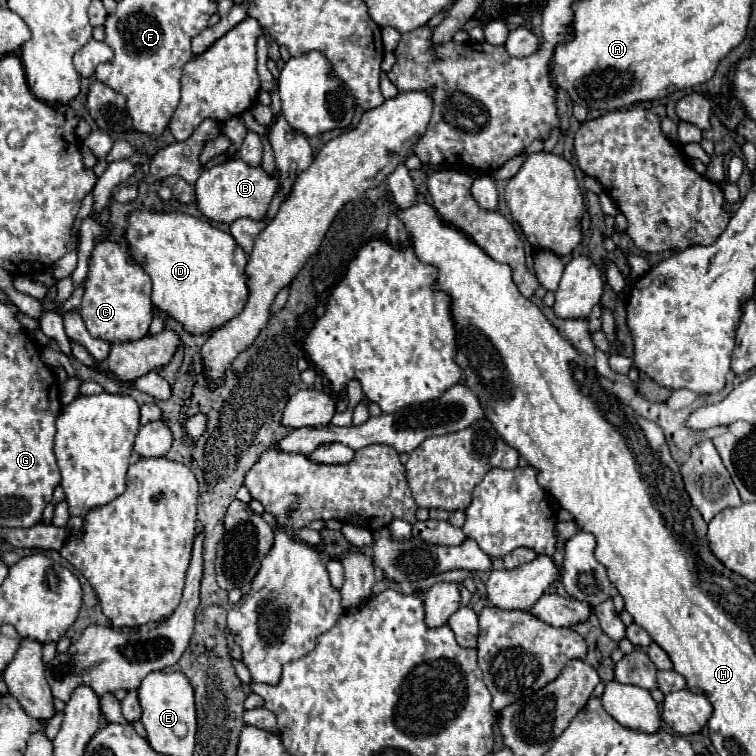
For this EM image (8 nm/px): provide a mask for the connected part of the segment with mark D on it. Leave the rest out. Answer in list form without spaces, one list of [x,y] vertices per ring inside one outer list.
[[[133,210],[127,214],[125,246],[131,256],[131,262],[147,270],[153,282],[153,310],[163,316],[177,320],[189,334],[201,336],[217,330],[231,318],[235,318],[247,302],[247,284],[245,284],[245,264],[247,254],[235,244],[233,236],[201,222],[199,218],[183,212],[157,212],[157,210]]]

